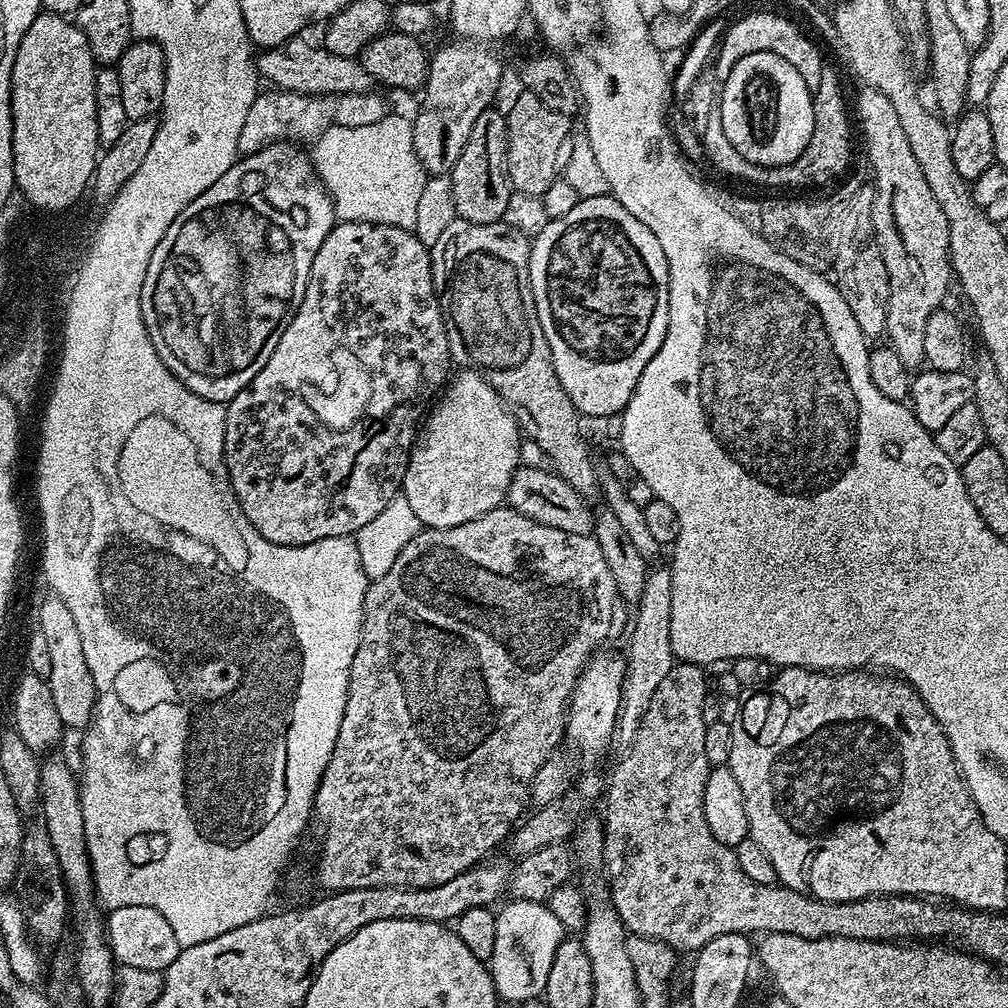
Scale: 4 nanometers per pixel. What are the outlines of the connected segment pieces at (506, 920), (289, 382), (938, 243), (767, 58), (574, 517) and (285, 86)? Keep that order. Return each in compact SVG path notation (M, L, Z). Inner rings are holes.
M512 900L504 909L496 912L498 931L494 942L494 954L490 961L492 981L501 1001L513 1000L516 1006L526 1000L543 997L546 978L550 978L550 966L554 966L554 950L558 950L566 933L562 922L554 918L547 903L529 900Z
M346 220L333 224L322 246L318 246L318 254L314 254L306 294L302 294L302 302L290 326L286 326L282 338L278 338L278 346L274 346L270 362L254 374L250 383L233 400L227 401L224 461L232 489L238 498L238 506L242 506L242 514L250 518L250 526L254 526L262 538L278 546L302 546L322 538L352 536L362 530L366 522L386 510L389 502L401 491L406 466L412 456L412 445L416 443L418 425L434 397L445 387L450 376L448 368L453 367L440 299L436 297L432 281L432 254L429 245L423 244L416 234L407 228L370 222Z
M861 87L856 96L854 116L860 119L858 132L864 135L864 148L868 151L868 164L872 167L872 184L876 187L870 196L870 228L882 250L882 258L886 262L886 274L890 278L890 306L886 314L886 340L890 347L902 358L909 370L916 370L924 364L924 347L926 322L930 314L941 307L944 295L948 292L948 283L953 283L952 259L948 256L948 227L946 214L942 214L942 206L934 194L930 194L930 186L926 186L926 178L922 178L922 166L918 166L918 158L914 158L914 150L910 150L910 142L906 142L906 133L902 131L902 122L898 122L898 113L886 94L877 88Z
M749 54L742 58L730 71L730 76L723 80L718 92L718 105L727 137L738 152L752 163L771 165L794 162L802 150L806 150L810 134L814 134L812 91L806 82L802 82L802 74L798 74L798 70L794 70L786 58L780 58L777 54Z
M521 466L516 469L508 487L507 507L513 508L518 514L522 514L534 522L542 522L542 526L554 526L554 530L566 530L570 534L582 534L583 536L593 535L594 508L584 501L587 499L578 490L574 490L574 486L570 486L570 482L566 482L547 467L544 468Z
M304 38L287 40L277 48L263 49L255 57L256 71L261 77L269 80L269 85L285 92L297 92L303 96L335 98L351 92L367 92L374 81L360 65L359 59L342 58L338 54L330 54L322 46L311 48Z

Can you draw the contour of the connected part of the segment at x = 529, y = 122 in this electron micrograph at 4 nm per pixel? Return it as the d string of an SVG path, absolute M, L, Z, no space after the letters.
M527 90L521 91L521 96L517 98L512 104L512 109L507 109L506 119L508 122L508 181L512 183L513 189L522 194L530 194L531 196L543 197L544 191L549 188L554 181L558 179L558 173L561 171L562 162L567 161L568 152L572 148L572 142L574 139L574 133L572 133L572 120L567 115L559 113L558 110L552 110L548 106L544 105L538 97L532 92Z

